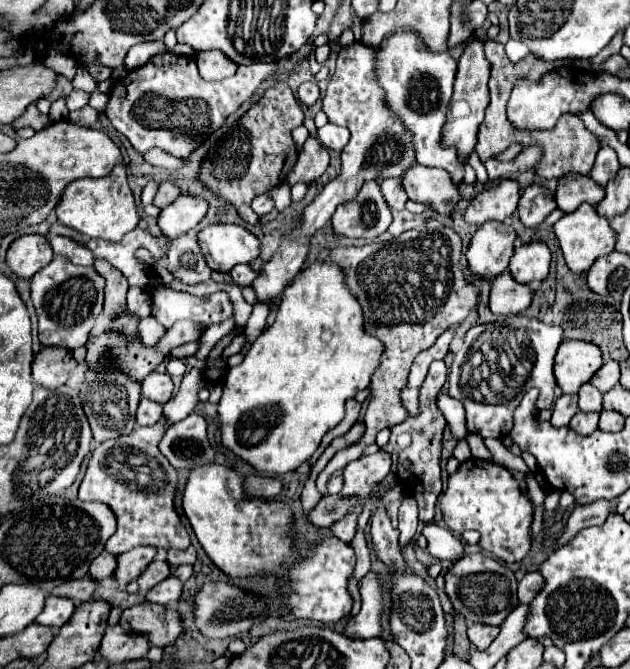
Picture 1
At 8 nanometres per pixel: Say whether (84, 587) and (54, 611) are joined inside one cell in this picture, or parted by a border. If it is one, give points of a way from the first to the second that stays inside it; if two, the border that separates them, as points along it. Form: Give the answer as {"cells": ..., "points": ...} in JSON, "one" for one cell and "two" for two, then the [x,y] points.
{"cells":"two","points":[[50,593],[56,594],[57,596],[72,598],[74,602]]}

